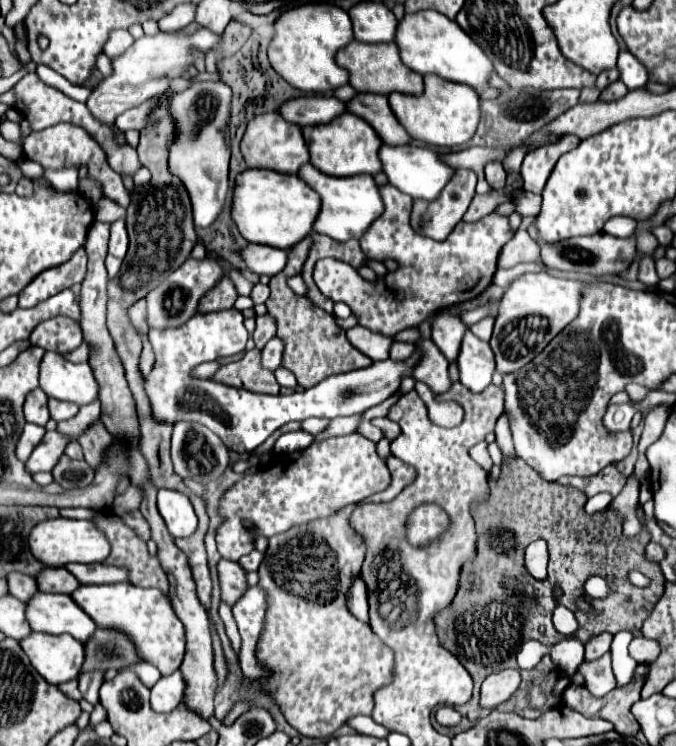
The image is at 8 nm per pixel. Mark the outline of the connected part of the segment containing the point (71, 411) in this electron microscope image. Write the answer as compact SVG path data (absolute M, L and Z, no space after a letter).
M49 398L49 412L51 412L51 418L55 422L61 422L61 420L69 420L77 414L79 406L75 402L63 402L63 400L55 400L55 398Z

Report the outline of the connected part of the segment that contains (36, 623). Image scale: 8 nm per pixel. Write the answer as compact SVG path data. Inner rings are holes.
M35 592L27 606L27 620L35 632L45 634L71 634L73 638L87 642L97 624L63 594Z

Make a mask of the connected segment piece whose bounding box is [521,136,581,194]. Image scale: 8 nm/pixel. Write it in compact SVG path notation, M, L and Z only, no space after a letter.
M563 136L559 142L555 144L549 144L549 146L543 146L539 148L537 152L529 152L523 160L523 166L521 166L521 176L525 180L523 188L527 192L533 192L533 194L541 194L543 188L545 188L545 182L553 170L553 166L557 164L557 160L579 146L579 138L577 136Z

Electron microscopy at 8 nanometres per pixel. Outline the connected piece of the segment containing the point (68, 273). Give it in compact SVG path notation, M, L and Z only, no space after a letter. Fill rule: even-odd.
M77 250L65 264L55 266L51 270L45 270L43 274L37 274L21 292L19 292L19 308L31 308L63 288L71 288L75 284L81 284L85 278L87 266L87 254L85 250Z

